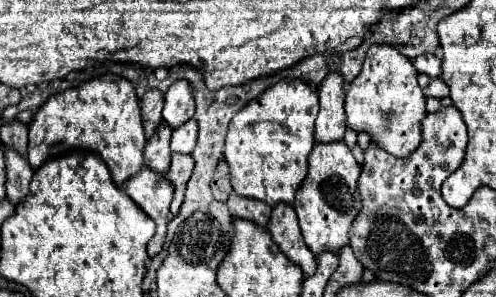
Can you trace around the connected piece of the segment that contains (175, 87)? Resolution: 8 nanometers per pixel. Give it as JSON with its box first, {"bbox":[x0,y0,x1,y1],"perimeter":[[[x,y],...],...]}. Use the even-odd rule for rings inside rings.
{"bbox":[164,80,194,128],"perimeter":[[[176,80],[164,96],[164,122],[170,128],[178,128],[194,116],[192,86],[186,80]]]}

